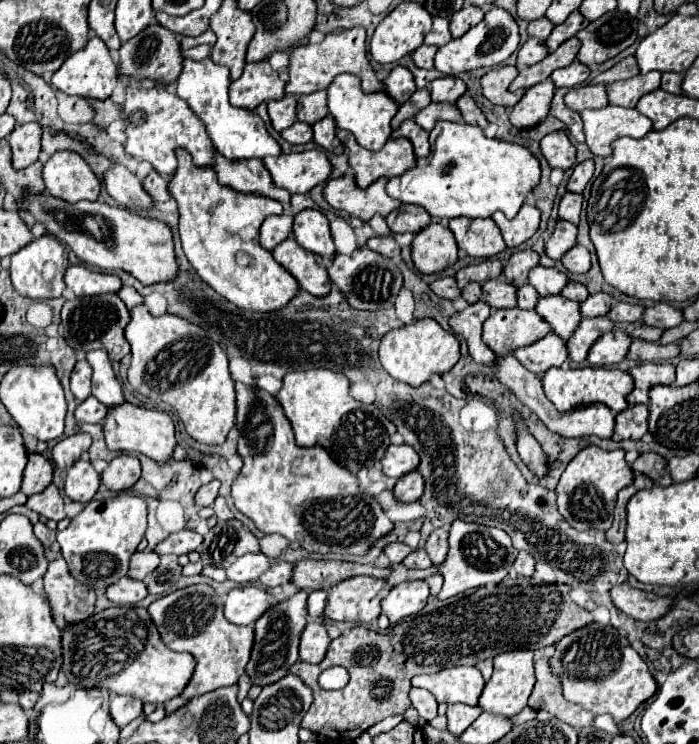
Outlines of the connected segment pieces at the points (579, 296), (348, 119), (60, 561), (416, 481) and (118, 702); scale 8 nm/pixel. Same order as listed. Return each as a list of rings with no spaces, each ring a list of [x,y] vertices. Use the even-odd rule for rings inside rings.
[[[569,282],[569,284],[561,290],[561,296],[569,298],[569,300],[575,300],[575,302],[587,300],[587,298],[583,298],[583,294],[589,294],[589,290],[587,290],[585,284],[579,284],[579,282]],[[567,294],[573,294],[573,296],[567,296]]]
[[[341,74],[329,84],[327,88],[327,106],[331,116],[335,118],[337,128],[353,132],[357,142],[367,150],[381,150],[385,142],[391,138],[391,118],[397,114],[399,104],[391,100],[385,92],[373,92],[365,94],[361,90],[361,78],[355,74]]]
[[[63,556],[49,562],[47,574],[43,576],[45,596],[57,616],[65,618],[65,624],[75,624],[93,614],[95,592],[69,574]]]
[[[413,470],[397,480],[393,494],[399,502],[419,502],[421,494],[423,494],[423,484],[425,484],[425,480],[419,476],[417,470]]]
[[[115,696],[111,700],[111,718],[119,728],[123,728],[143,712],[141,708],[143,704],[139,700],[133,700],[129,696]]]

